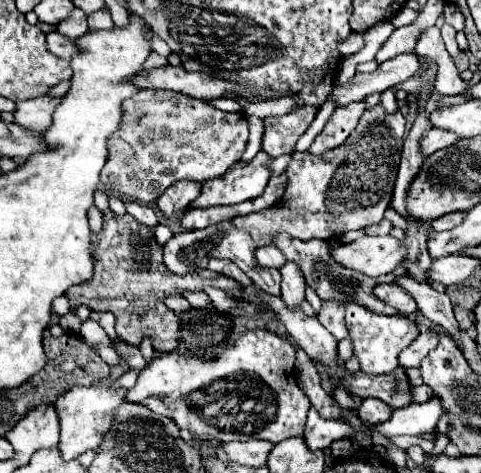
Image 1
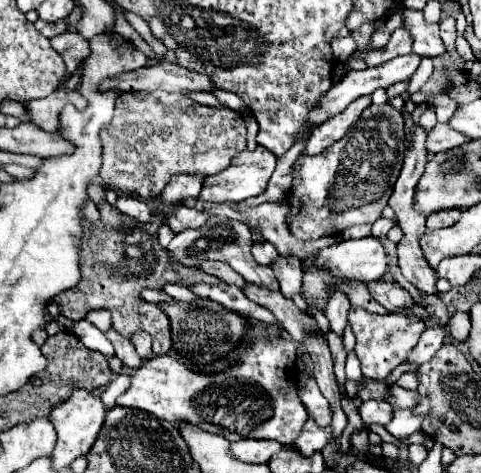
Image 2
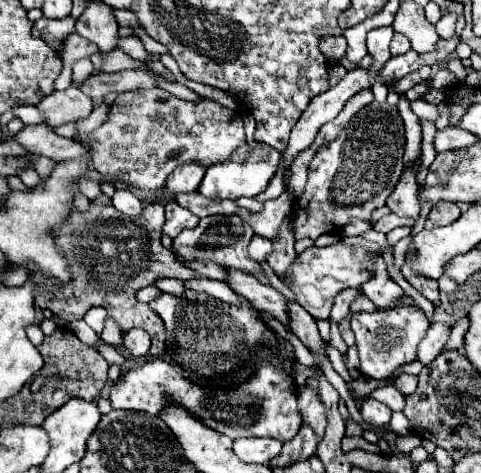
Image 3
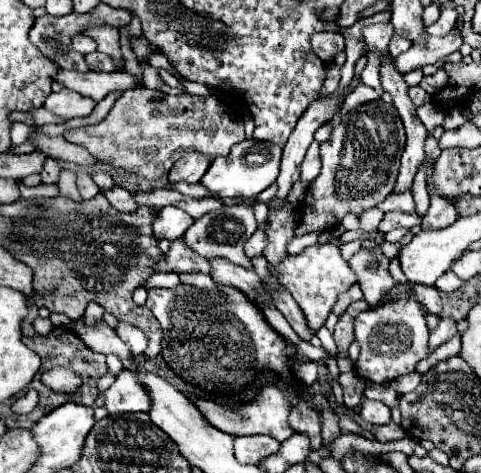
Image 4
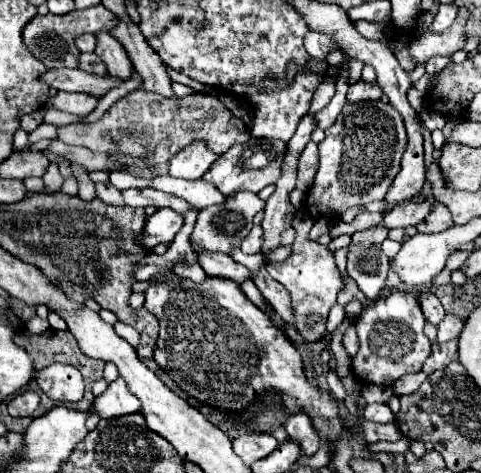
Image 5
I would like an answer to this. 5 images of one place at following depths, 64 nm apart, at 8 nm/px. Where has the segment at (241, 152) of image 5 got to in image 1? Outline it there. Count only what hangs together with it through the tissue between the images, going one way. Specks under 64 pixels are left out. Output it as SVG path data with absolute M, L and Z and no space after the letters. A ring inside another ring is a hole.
M260 150L250 162L238 160L224 176L206 180L192 208L228 206L260 196L270 180L272 158Z

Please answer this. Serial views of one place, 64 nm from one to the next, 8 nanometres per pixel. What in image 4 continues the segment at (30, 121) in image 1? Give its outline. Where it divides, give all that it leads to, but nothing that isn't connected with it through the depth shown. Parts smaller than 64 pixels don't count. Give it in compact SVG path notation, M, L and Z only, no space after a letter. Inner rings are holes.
M68 90L52 92L44 102L44 108L48 108L50 112L54 112L56 116L60 116L64 120L88 116L94 106L96 106L96 102L92 98L86 98L78 92L68 92Z

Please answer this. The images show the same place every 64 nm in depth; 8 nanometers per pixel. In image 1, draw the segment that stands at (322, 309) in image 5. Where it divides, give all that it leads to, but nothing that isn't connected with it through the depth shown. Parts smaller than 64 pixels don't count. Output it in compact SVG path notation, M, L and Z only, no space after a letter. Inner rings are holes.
M362 236L354 242L340 244L330 256L344 268L364 272L370 278L390 274L404 258L402 240L392 236Z

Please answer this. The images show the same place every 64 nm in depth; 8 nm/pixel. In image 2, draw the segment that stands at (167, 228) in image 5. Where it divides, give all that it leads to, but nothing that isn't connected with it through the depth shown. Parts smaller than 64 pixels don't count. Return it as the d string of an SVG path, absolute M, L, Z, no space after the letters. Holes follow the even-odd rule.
M182 204L170 208L168 214L166 214L168 226L170 226L170 230L176 232L176 234L182 232L182 230L186 230L186 228L200 228L200 226L208 220L208 216L210 216L210 214L206 214L206 212L196 212L196 210L192 210L192 208L182 206Z

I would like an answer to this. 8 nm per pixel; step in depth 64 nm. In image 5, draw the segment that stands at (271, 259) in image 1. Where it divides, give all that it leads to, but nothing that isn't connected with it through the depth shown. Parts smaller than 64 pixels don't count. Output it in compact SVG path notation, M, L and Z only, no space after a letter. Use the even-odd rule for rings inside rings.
M254 226L248 232L248 236L242 240L240 248L242 248L244 254L256 254L256 252L260 252L260 248L262 248L262 228Z

